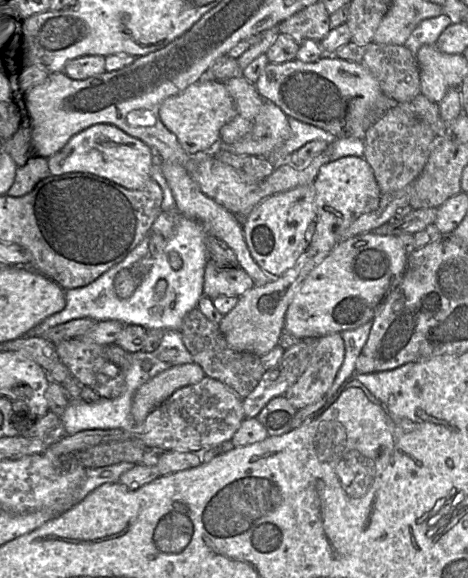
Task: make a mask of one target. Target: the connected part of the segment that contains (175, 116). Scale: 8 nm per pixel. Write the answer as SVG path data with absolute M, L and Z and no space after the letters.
M203 78L189 85L183 92L164 100L159 110L164 125L176 135L184 150L194 155L210 152L220 142L222 127L237 115L234 99L224 81Z

